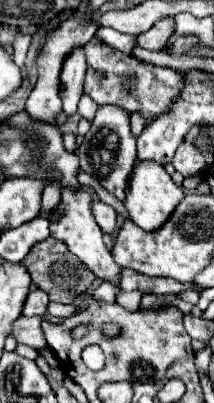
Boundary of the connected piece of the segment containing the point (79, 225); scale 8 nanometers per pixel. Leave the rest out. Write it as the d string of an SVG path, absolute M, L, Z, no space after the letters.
M64 190L62 194L62 200L58 204L58 208L64 212L60 216L60 220L54 220L50 224L50 236L56 238L56 240L62 240L66 242L68 250L80 258L82 264L86 264L86 268L90 272L96 274L96 278L104 280L104 282L110 282L114 286L118 286L120 290L120 274L122 274L122 268L114 262L114 256L112 252L104 246L104 240L102 240L102 230L100 226L96 224L94 216L92 216L92 210L90 210L90 204L92 204L92 198L86 190L80 190L80 192L74 192L74 190Z

